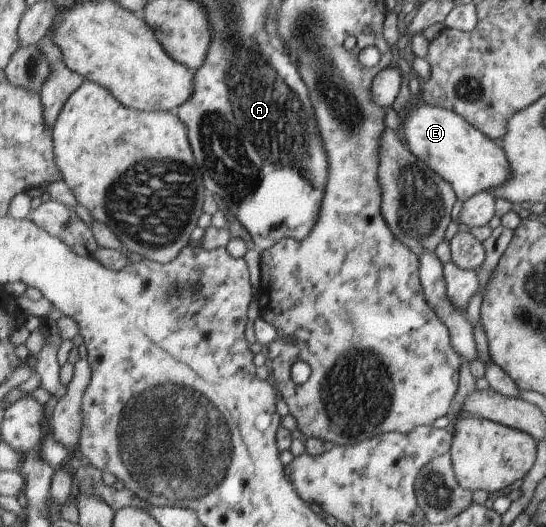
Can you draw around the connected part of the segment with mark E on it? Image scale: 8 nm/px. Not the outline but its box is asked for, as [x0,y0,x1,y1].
[399,102,511,203]

